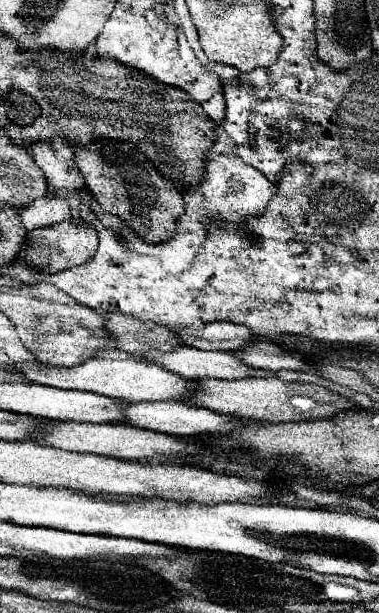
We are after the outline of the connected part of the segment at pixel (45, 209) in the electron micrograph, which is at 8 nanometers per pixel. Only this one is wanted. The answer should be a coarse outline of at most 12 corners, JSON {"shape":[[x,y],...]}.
{"shape":[[64,196],[36,198],[20,210],[26,230],[72,218]]}

